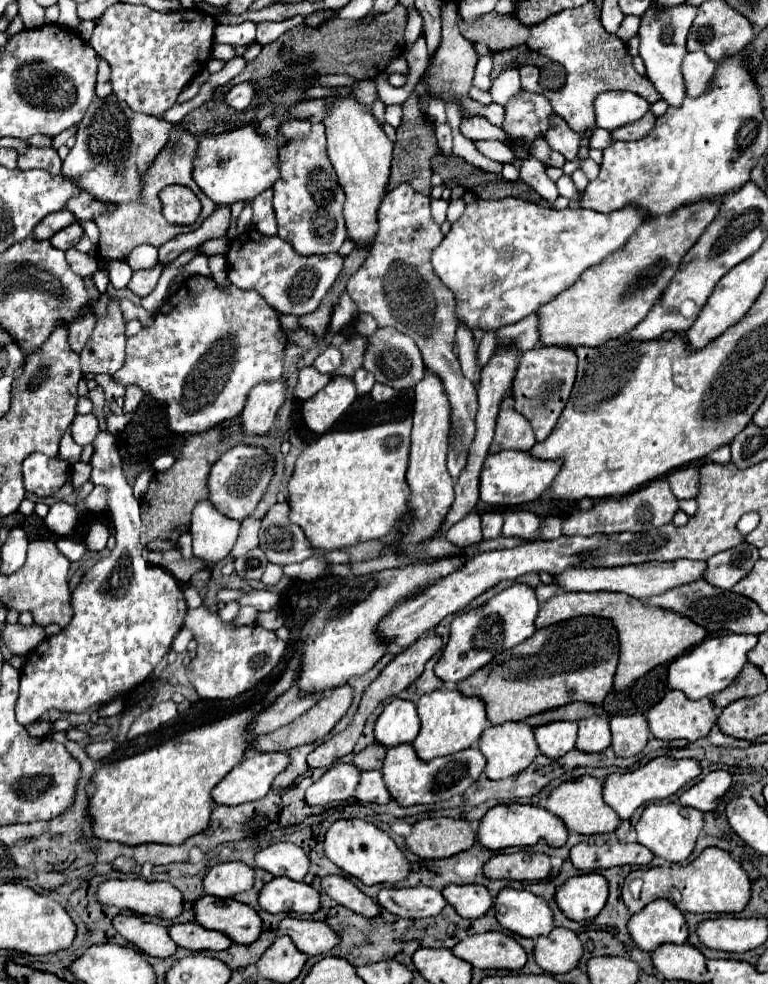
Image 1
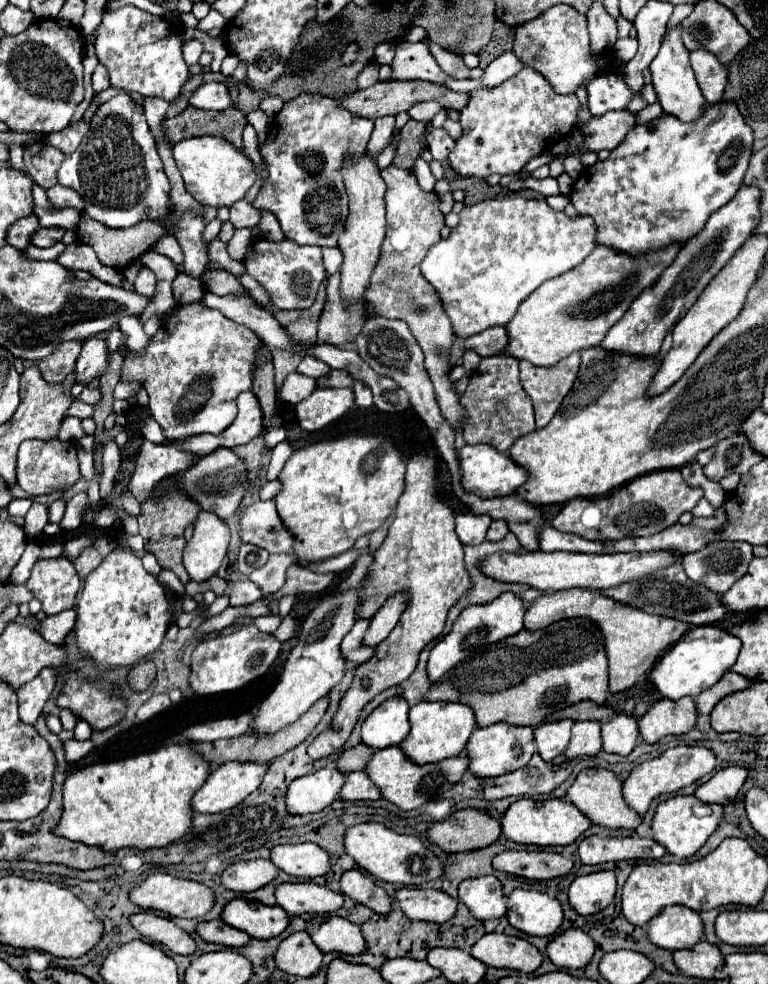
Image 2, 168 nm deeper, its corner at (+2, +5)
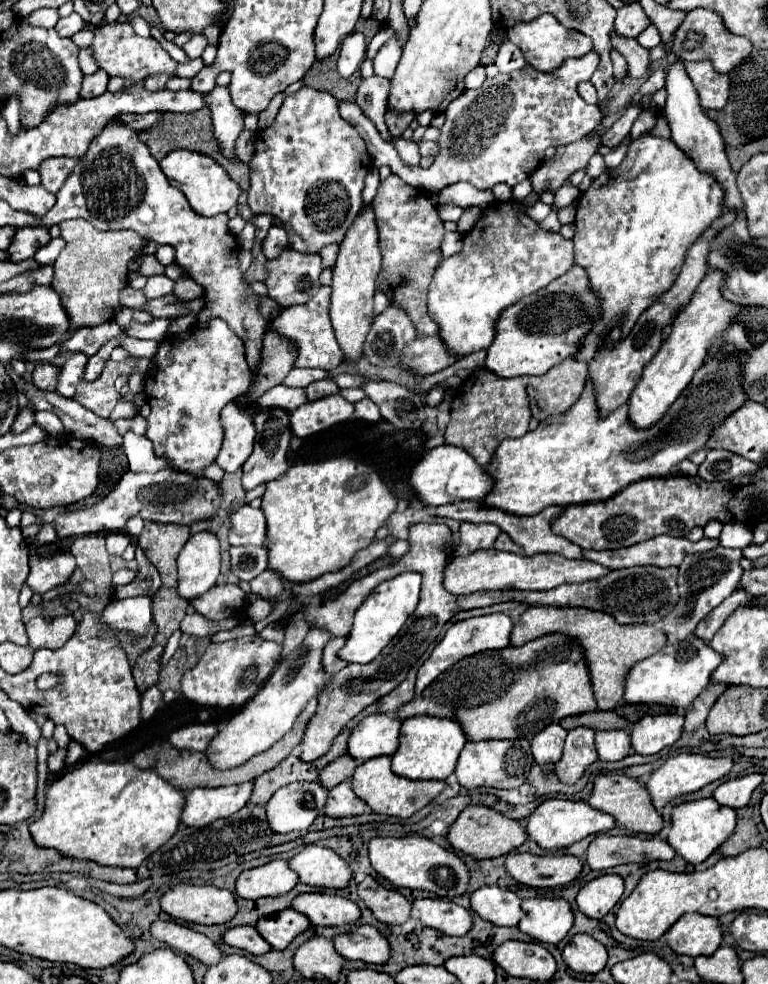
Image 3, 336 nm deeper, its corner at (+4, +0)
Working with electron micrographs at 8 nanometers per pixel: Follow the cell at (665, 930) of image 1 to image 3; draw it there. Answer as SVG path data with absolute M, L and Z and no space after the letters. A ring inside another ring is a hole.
M685 914L673 924L663 940L677 954L687 954L695 958L703 954L713 954L723 942L723 932L719 928L719 920L713 916Z

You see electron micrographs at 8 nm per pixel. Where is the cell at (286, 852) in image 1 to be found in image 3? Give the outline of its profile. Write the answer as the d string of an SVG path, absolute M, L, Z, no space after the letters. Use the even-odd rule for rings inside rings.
M317 844L305 846L289 860L289 866L299 874L299 880L319 888L347 888L351 882L349 864L331 848Z

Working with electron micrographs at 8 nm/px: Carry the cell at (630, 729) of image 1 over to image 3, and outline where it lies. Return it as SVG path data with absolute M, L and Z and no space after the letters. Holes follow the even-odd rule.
M607 730L595 734L595 748L599 760L615 762L631 754L631 740L627 730Z

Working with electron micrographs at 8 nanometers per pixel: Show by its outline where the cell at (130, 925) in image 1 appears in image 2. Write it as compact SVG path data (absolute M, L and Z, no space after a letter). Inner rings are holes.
M135 913L129 917L129 923L151 943L163 945L179 955L195 953L195 941L179 929L171 919L159 917L155 913Z

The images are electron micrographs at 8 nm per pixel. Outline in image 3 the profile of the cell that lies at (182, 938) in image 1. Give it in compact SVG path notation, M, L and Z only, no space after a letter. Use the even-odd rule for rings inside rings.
M235 926L229 928L225 932L225 944L245 950L253 956L261 956L265 952L271 952L273 948L269 946L269 942L259 934L259 930L255 926Z

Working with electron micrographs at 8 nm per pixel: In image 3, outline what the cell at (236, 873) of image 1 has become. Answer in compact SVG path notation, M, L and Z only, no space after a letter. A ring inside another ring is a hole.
M273 860L269 864L241 872L237 880L237 894L241 898L259 900L267 896L281 896L299 884L297 874L285 860Z

